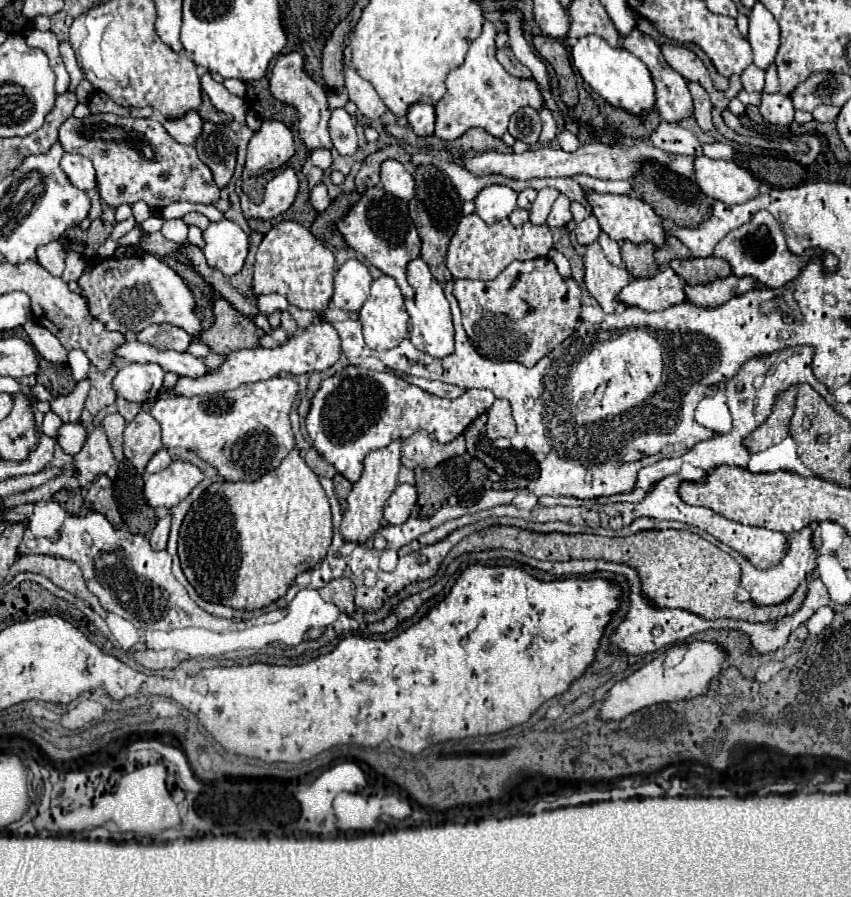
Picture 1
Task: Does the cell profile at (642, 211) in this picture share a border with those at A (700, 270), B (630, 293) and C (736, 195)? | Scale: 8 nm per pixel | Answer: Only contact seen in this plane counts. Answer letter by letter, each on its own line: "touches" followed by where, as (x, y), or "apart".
A: apart
B: apart
C: apart

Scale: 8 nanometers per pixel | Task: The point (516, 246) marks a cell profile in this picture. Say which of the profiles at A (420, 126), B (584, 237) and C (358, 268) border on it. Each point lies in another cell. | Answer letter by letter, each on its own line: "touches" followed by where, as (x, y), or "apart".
A: apart
B: apart
C: apart

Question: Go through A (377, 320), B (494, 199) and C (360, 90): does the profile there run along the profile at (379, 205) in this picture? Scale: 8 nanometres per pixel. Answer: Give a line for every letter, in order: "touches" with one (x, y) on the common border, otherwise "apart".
A: touches (397, 284)
B: apart
C: apart

